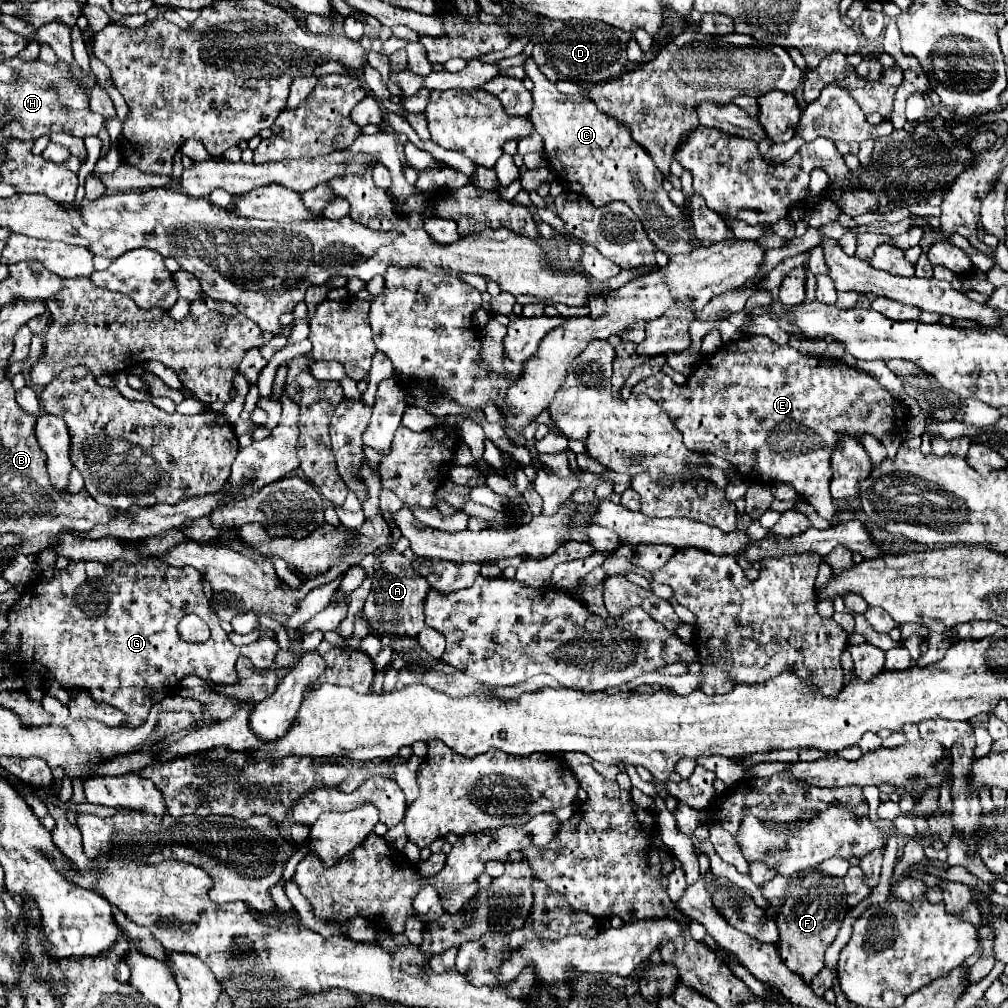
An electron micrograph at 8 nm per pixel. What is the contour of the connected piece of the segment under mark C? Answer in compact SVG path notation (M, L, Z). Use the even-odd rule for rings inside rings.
M532 59L524 63L524 69L534 83L534 107L528 117L536 125L536 133L542 135L544 155L548 157L552 169L556 169L558 177L568 183L580 183L582 195L596 207L608 205L610 201L624 201L638 215L656 249L664 251L668 257L674 257L676 253L690 253L700 247L700 241L690 235L682 217L684 209L666 199L668 195L660 189L664 177L660 177L660 171L656 169L652 157L648 157L646 149L632 139L630 129L596 109L596 105L592 105L586 97L560 93L556 85L540 73Z

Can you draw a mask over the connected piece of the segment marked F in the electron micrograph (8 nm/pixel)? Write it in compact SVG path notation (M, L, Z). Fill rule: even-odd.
M810 869L802 875L800 885L790 885L784 897L784 903L776 915L776 923L780 929L780 957L794 973L802 975L806 983L824 967L824 951L834 941L842 917L848 911L846 905L846 889L840 877L828 877L820 869ZM834 903L834 907L824 907Z

